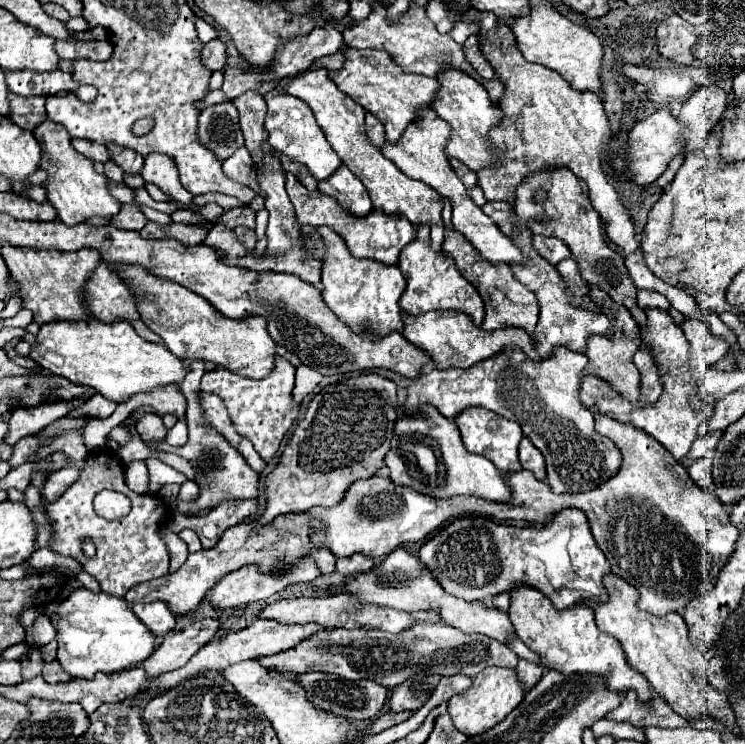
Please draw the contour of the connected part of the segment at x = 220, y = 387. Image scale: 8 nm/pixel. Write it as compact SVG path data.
M278 358L274 370L262 380L244 378L240 374L228 372L226 368L216 366L214 370L204 372L200 388L202 388L202 392L218 394L224 400L236 430L242 436L250 438L254 448L258 450L258 454L268 462L276 454L282 438L292 428L292 424L294 424L296 416L298 416L298 404L292 400L294 372L296 372L294 366L284 358Z

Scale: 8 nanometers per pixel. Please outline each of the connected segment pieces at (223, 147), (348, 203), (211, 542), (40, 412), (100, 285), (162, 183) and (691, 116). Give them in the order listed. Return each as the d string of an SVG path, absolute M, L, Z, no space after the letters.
M232 102L208 106L198 118L197 135L200 143L218 158L228 158L240 146L244 146L238 112Z
M340 166L328 180L318 182L318 190L322 190L326 196L336 198L344 210L358 218L364 218L372 212L368 190L346 166Z
M224 500L214 506L206 516L175 514L167 523L170 530L190 528L198 534L202 548L214 548L226 528L240 524L246 516L256 512L256 500Z
M84 398L80 400L72 400L66 402L62 400L60 404L40 404L40 406L28 406L28 408L16 408L16 412L12 412L10 418L10 434L6 438L8 444L16 444L20 438L30 436L30 434L38 434L44 426L48 426L50 422L62 418L68 414L68 410L78 408L80 404L84 404Z
M100 262L94 276L90 276L88 280L86 300L90 304L90 312L100 322L114 324L126 320L148 342L160 342L160 338L142 322L132 288L114 268L106 266L104 262Z
M148 154L140 176L146 180L146 183L156 184L164 194L172 196L176 202L186 204L186 206L192 204L194 196L186 192L186 188L182 188L178 180L178 168L172 158L162 156L162 154Z
M722 86L696 88L692 92L692 96L682 104L682 110L678 116L682 122L688 124L684 134L686 152L700 150L704 146L712 126L722 118L726 104L728 104L728 98Z

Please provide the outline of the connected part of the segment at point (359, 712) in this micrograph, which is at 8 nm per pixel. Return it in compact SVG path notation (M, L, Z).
M306 672L302 676L298 676L298 682L306 688L308 698L314 706L322 708L322 710L332 710L332 714L336 716L346 716L352 720L366 720L366 718L374 718L386 704L388 698L388 690L382 688L380 684L372 682L372 680L346 680L334 674L324 674L324 672Z

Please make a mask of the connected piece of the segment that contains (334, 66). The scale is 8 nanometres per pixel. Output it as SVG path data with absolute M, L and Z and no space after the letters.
M346 44L342 46L342 50L338 54L330 54L330 56L324 56L324 58L318 58L310 68L326 68L328 72L336 72L344 66L346 62L346 56L344 56L344 48L348 48Z

